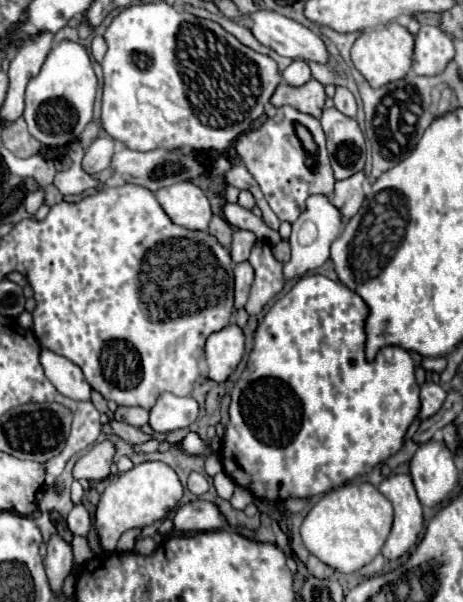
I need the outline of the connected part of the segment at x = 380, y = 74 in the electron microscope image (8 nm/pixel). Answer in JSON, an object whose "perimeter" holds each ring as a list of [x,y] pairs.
{"perimeter":[[[397,22],[363,32],[363,36],[359,36],[351,48],[351,60],[371,88],[381,88],[383,84],[401,80],[411,68],[411,58],[413,58],[413,36],[407,32],[407,28],[403,28]]]}

